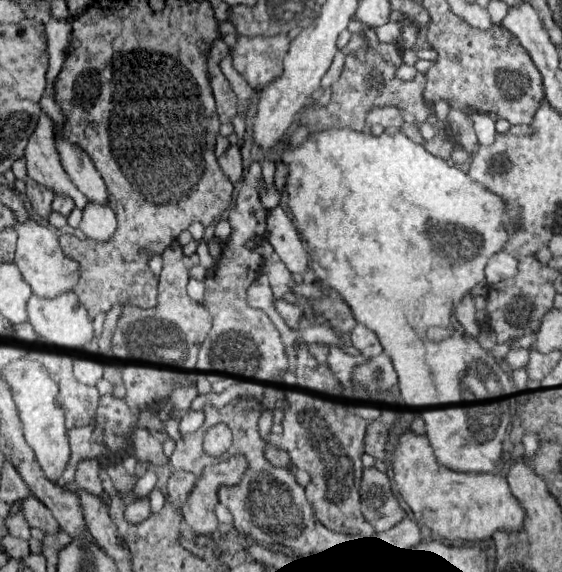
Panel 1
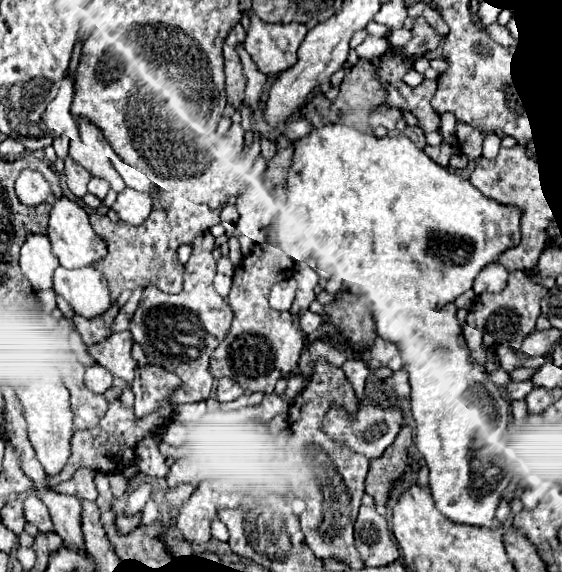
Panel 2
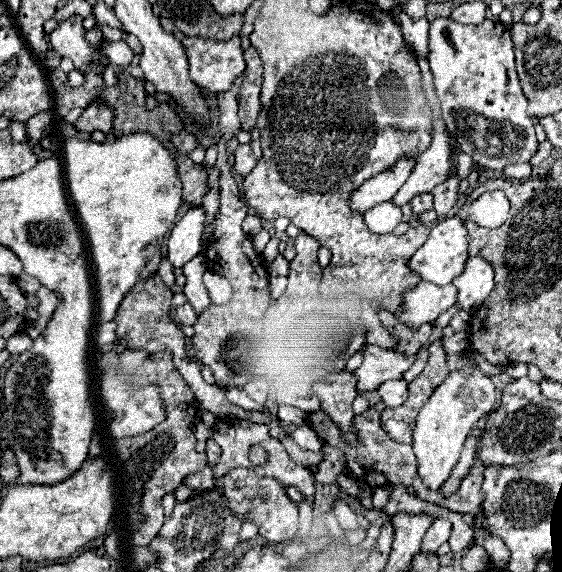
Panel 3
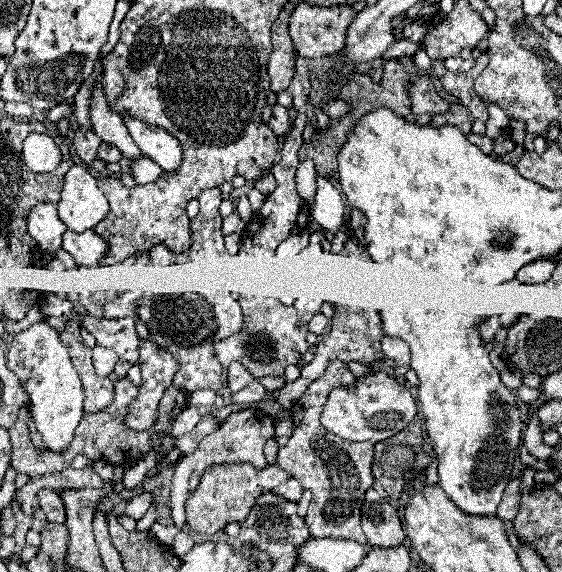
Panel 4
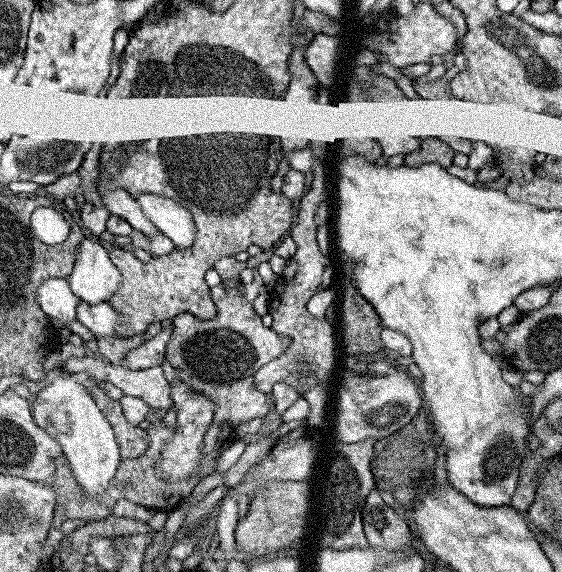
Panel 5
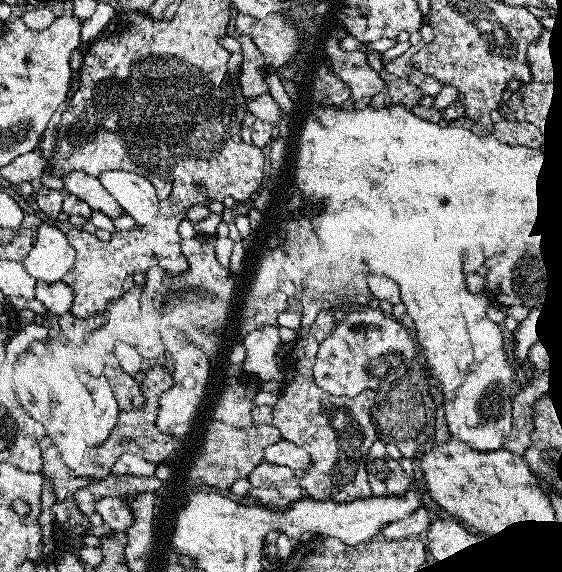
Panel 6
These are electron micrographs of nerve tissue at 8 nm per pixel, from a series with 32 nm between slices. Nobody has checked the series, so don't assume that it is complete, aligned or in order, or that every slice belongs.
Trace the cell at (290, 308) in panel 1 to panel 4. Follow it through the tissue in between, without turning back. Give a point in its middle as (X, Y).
(318, 325)

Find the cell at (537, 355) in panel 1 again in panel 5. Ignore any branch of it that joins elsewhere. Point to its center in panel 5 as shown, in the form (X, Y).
(559, 410)

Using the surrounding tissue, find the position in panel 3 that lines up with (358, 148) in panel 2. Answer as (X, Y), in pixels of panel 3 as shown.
(117, 154)

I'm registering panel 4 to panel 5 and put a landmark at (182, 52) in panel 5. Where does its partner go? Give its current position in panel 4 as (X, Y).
(180, 18)

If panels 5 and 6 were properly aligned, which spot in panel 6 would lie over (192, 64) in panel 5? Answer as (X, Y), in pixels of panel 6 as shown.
(144, 75)

